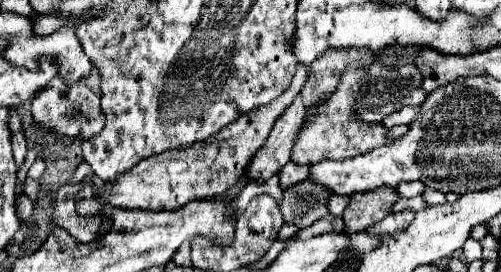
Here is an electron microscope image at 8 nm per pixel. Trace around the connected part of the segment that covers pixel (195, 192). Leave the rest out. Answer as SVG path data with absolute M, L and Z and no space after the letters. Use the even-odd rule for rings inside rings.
M300 64L290 88L272 104L266 104L264 108L254 108L248 116L240 116L234 124L212 136L212 140L192 144L188 148L168 150L142 160L128 172L120 174L114 182L104 182L104 186L92 198L80 198L76 202L76 212L80 216L96 216L106 204L124 210L176 210L190 200L204 200L226 194L242 178L244 168L258 152L258 148L266 142L276 118L300 94L306 78L308 68Z

